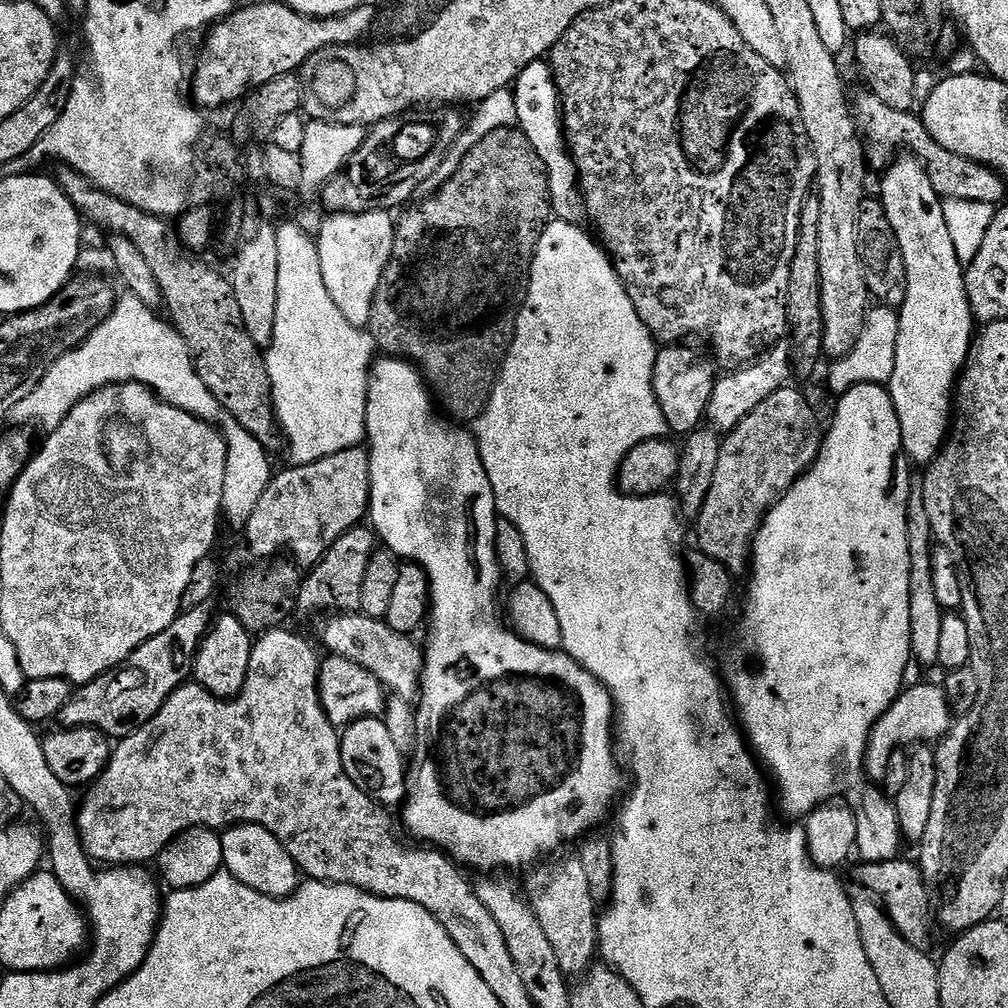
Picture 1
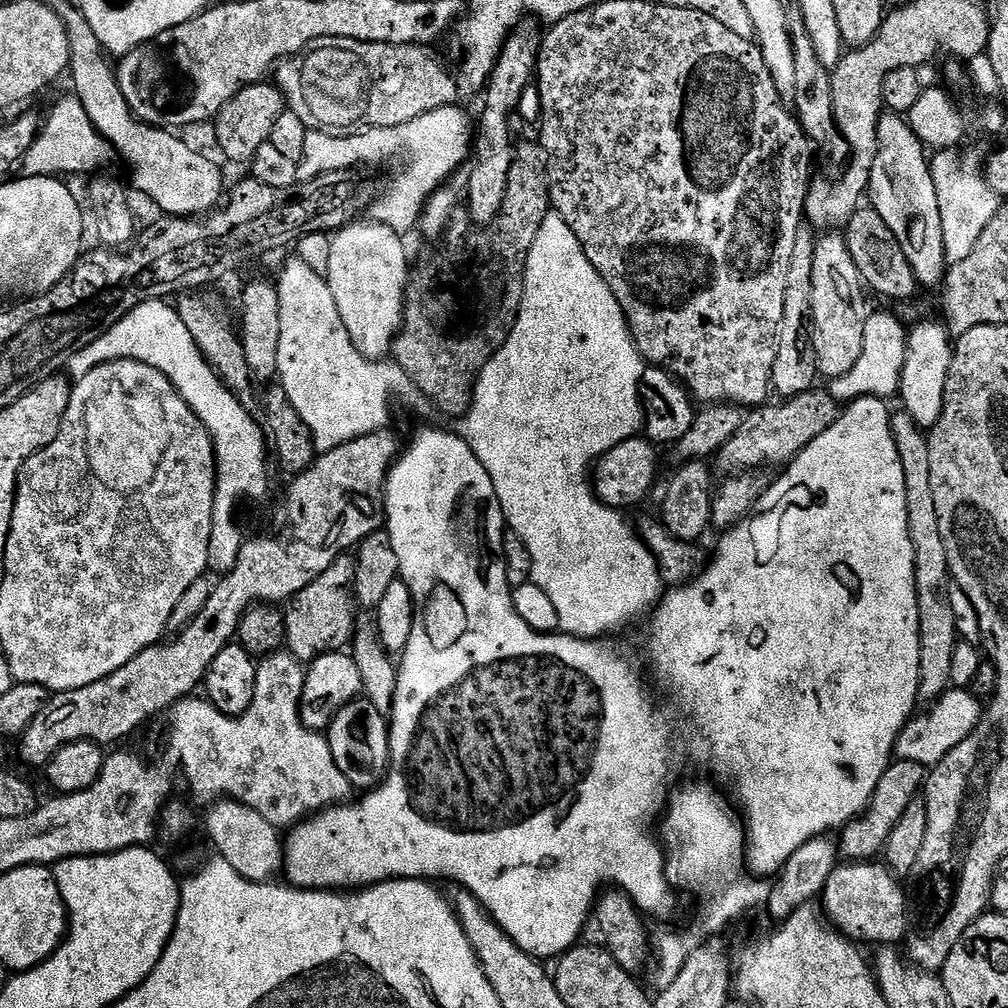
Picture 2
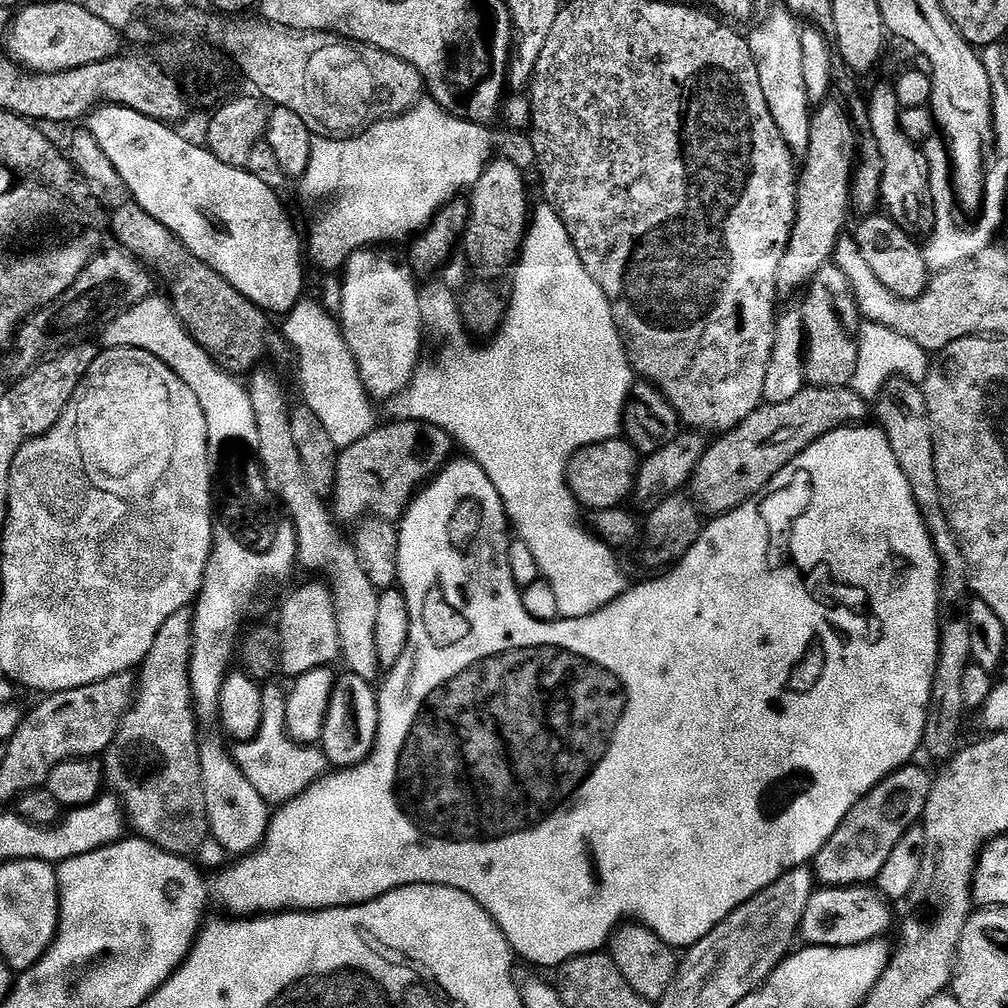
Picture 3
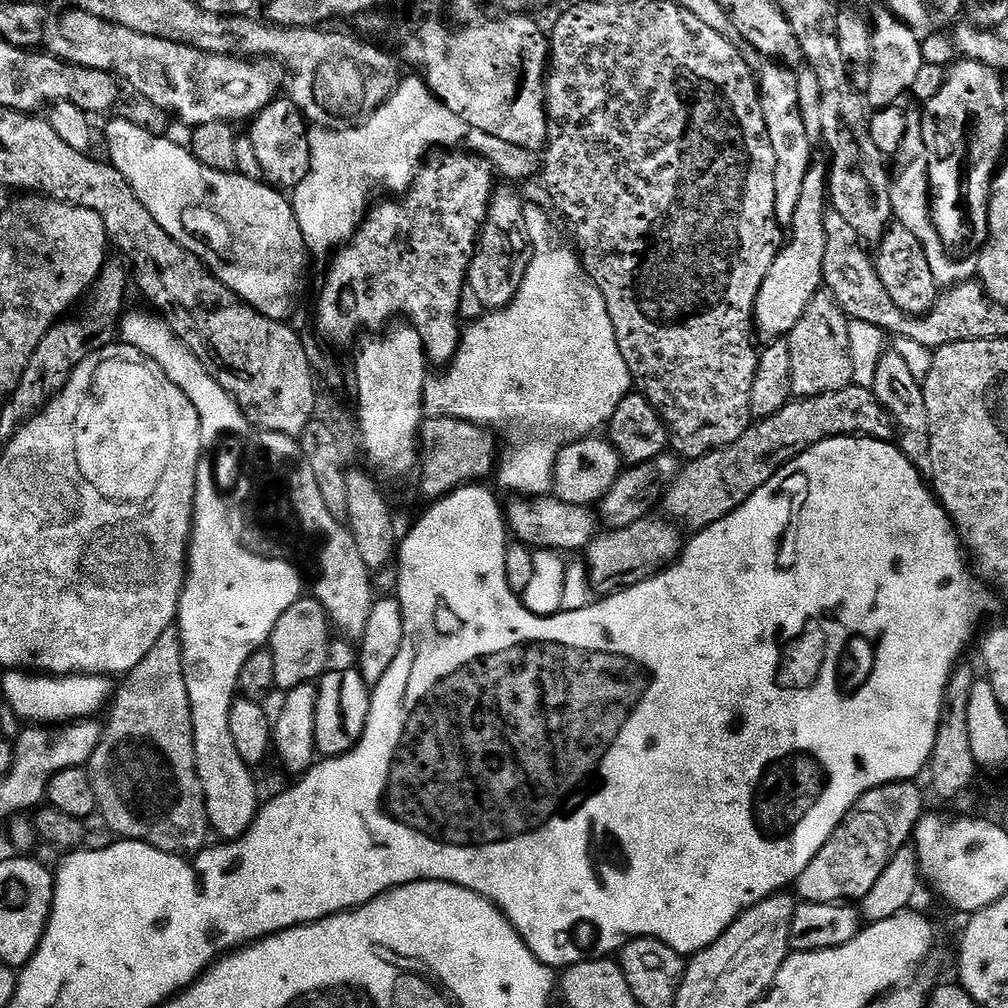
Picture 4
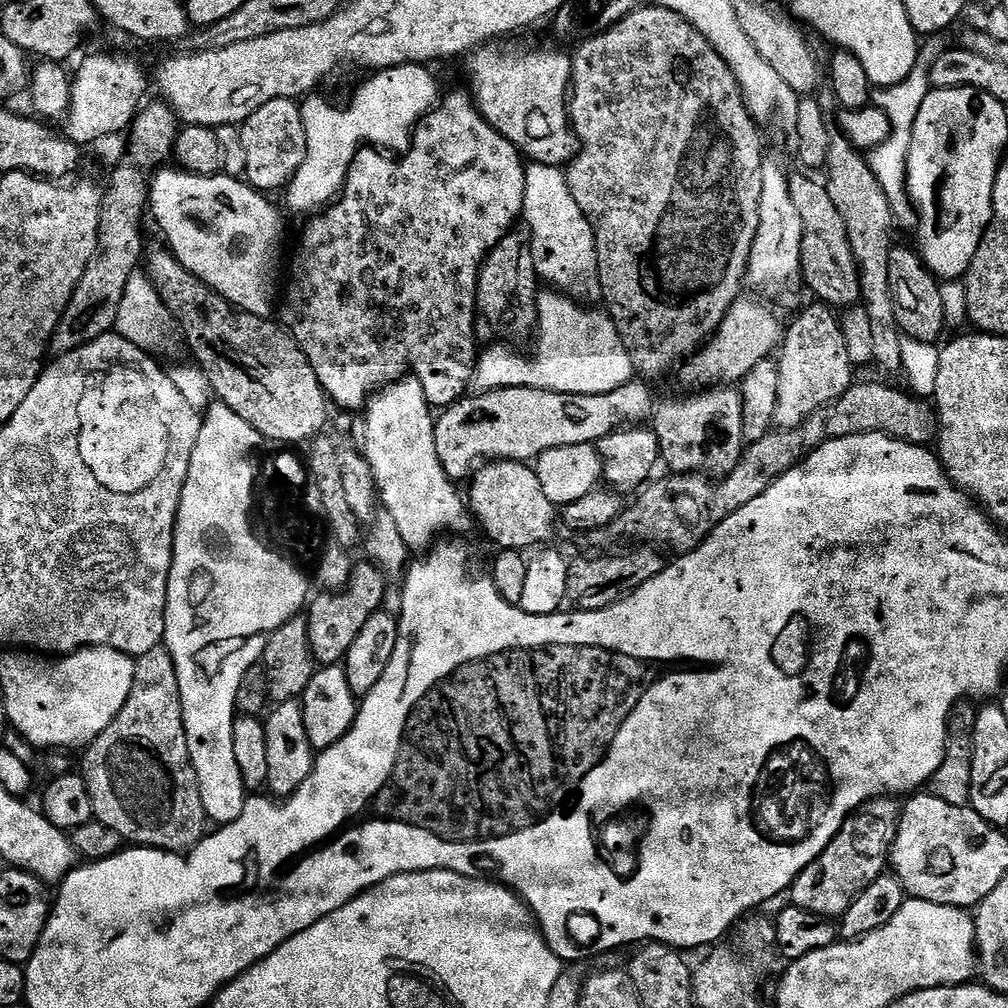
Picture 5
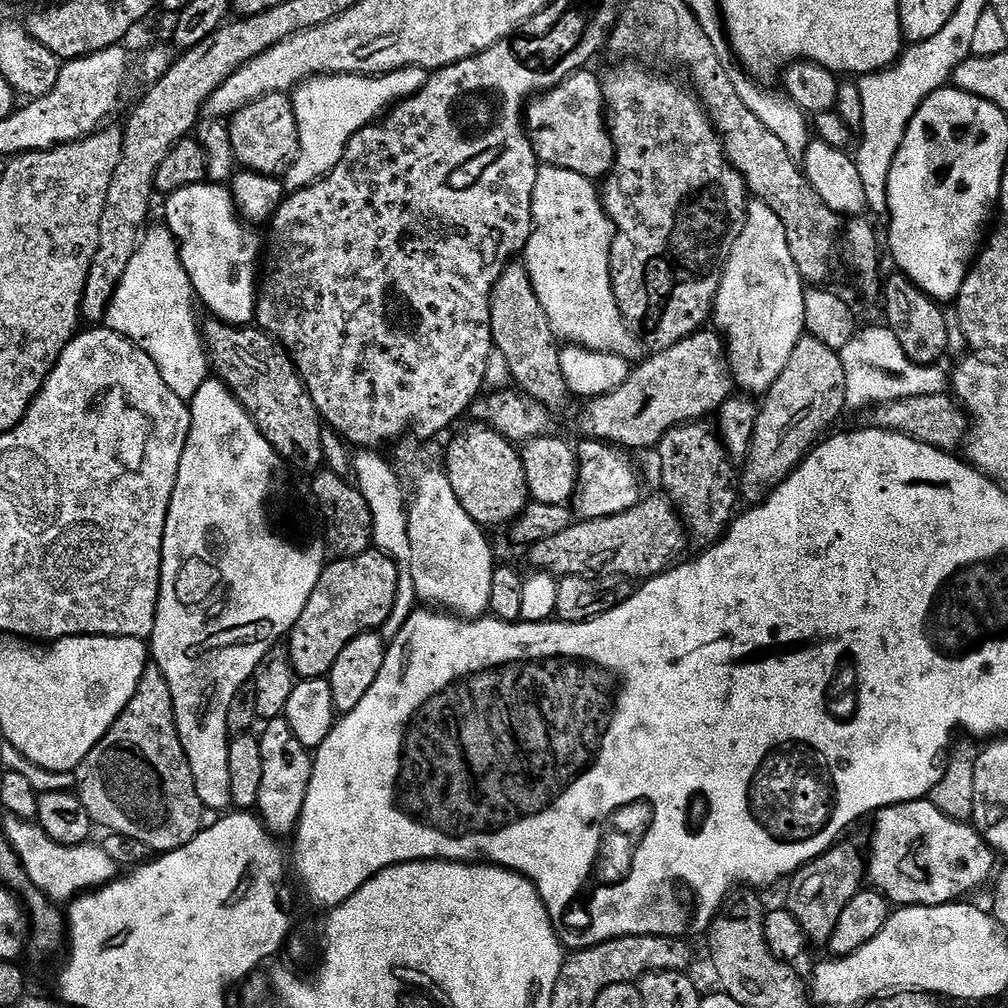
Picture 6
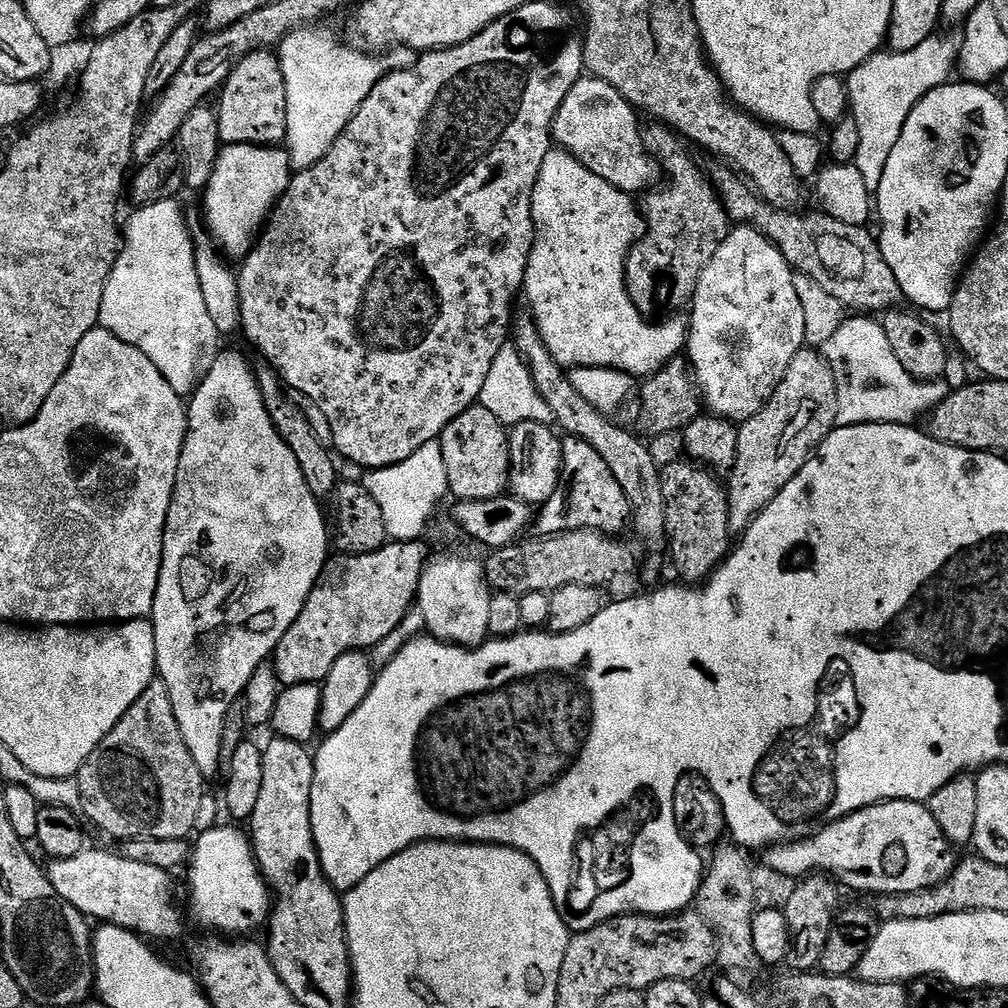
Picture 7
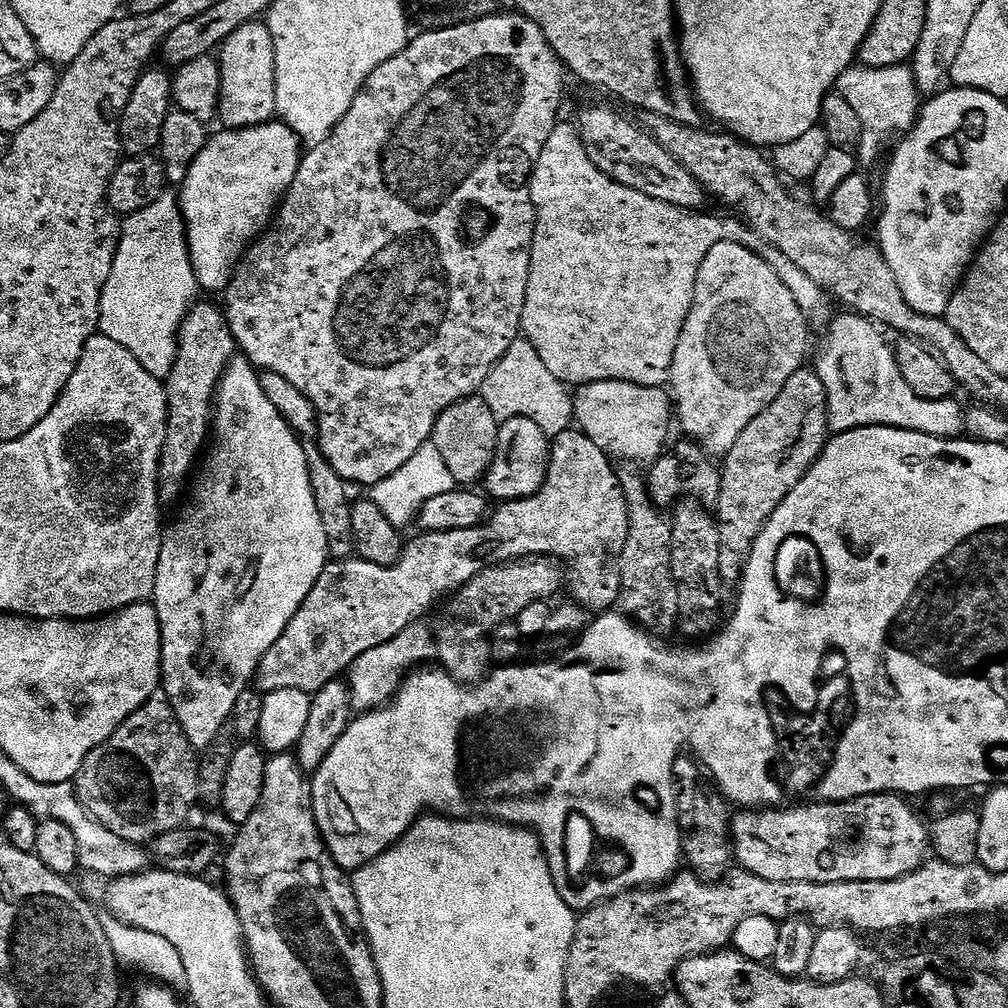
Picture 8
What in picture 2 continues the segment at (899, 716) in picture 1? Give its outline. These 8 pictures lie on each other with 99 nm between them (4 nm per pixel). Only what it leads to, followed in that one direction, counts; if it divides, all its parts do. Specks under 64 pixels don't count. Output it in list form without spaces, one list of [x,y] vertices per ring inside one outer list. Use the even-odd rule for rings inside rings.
[[[952,688],[931,705],[925,716],[913,715],[896,740],[895,755],[899,759],[925,766],[934,766],[942,762],[942,758],[946,758],[946,754],[954,750],[954,746],[958,746],[976,729],[984,710],[985,705],[971,691]]]

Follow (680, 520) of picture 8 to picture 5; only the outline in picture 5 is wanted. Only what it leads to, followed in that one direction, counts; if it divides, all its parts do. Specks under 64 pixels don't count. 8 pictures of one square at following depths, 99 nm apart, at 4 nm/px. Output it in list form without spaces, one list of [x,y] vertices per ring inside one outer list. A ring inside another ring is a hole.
[[[721,386],[707,390],[696,390],[684,394],[681,400],[664,400],[655,405],[650,417],[651,431],[656,433],[663,467],[672,474],[695,474],[709,478],[723,478],[738,466],[746,441],[742,422],[742,400],[739,391],[732,386]]]

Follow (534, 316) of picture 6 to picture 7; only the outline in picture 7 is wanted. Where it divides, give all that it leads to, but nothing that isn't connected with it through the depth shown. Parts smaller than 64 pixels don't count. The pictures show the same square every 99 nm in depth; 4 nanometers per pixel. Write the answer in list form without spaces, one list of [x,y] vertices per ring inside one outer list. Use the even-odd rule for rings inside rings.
[[[523,315],[515,317],[510,329],[510,340],[529,368],[534,386],[550,406],[555,427],[561,433],[582,438],[582,442],[587,442],[594,446],[594,450],[598,450],[598,455],[606,462],[606,466],[610,466],[610,474],[614,474],[618,486],[622,486],[622,494],[626,494],[630,528],[640,535],[641,542],[650,551],[663,553],[666,548],[666,498],[662,494],[661,465],[656,465],[651,450],[639,440],[641,437],[635,431],[632,433],[619,428],[612,421],[615,419],[590,406],[590,402],[586,402],[586,398],[582,398],[582,394],[574,390],[569,373],[561,368],[558,362],[554,362],[554,358],[550,358],[550,350],[546,350],[546,344],[542,342],[542,336],[538,334],[531,315]]]

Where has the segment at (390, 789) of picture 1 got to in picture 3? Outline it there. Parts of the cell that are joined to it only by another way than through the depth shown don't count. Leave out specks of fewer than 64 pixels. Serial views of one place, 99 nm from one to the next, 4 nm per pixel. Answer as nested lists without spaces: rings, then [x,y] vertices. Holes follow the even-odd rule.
[[[349,671],[337,675],[322,737],[322,751],[329,765],[337,769],[353,768],[368,759],[378,734],[379,705],[377,689],[369,681]]]

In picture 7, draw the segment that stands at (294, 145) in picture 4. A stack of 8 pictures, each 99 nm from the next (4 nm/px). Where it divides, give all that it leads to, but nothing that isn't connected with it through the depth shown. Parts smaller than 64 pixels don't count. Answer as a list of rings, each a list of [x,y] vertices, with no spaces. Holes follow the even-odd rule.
[[[272,50],[247,52],[232,66],[232,72],[219,89],[220,105],[214,111],[218,118],[221,145],[263,144],[280,146],[286,134],[286,82],[282,78],[279,55]]]

